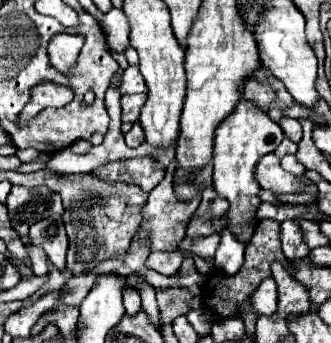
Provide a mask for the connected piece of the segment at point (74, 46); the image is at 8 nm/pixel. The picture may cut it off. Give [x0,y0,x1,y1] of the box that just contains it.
[49,33,84,75]

